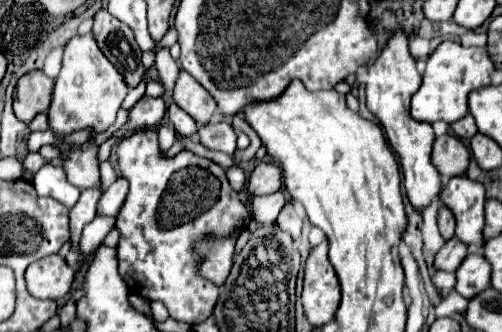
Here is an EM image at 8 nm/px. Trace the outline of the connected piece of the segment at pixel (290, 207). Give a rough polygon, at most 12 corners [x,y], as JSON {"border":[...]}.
{"border":[[292,200],[284,204],[276,222],[290,232],[294,240],[300,236],[300,216]]}

